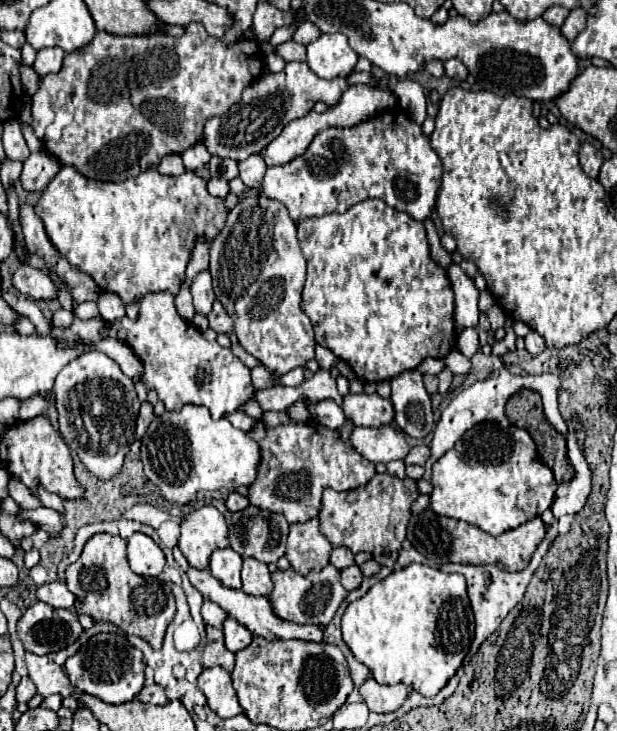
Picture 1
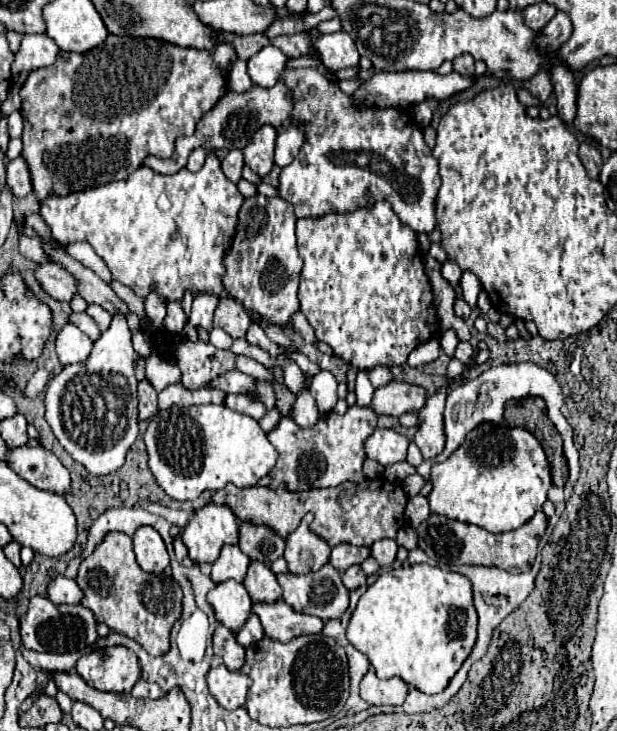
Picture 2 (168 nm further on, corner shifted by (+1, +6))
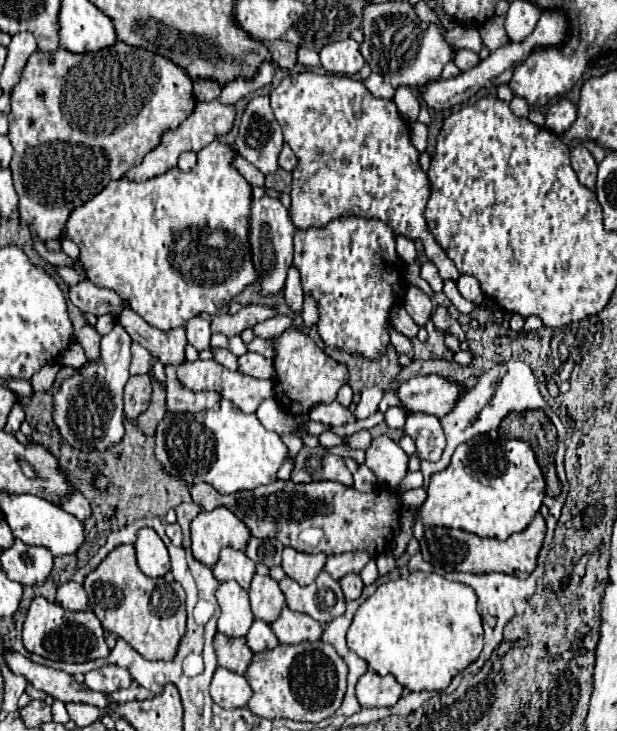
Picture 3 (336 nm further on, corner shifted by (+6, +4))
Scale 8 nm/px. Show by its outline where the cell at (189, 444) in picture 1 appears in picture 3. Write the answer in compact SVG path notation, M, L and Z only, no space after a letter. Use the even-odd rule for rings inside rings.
M220 400L214 408L206 412L166 412L158 422L154 432L154 456L162 470L188 486L198 482L212 484L220 494L234 494L238 490L254 490L260 484L270 484L276 480L276 470L282 466L286 458L286 446L282 444L276 432L266 430L256 414L240 412L230 400Z

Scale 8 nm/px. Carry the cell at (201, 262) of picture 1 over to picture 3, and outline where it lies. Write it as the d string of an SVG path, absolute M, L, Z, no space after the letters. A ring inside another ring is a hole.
M124 306L118 316L116 322L120 326L124 326L124 330L136 340L140 342L144 348L150 350L152 356L156 356L162 364L182 364L184 360L184 346L186 346L186 332L184 328L174 328L168 332L162 332L158 328L152 328L150 324L146 324L132 308Z

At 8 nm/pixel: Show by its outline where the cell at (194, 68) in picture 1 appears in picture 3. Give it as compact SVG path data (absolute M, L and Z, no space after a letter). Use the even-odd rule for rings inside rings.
M116 42L110 48L86 54L72 54L64 48L36 52L12 90L12 110L8 114L8 138L14 146L10 170L20 196L20 220L32 226L42 242L58 240L66 216L76 206L82 206L110 180L120 180L134 164L140 164L160 144L164 132L176 130L192 114L194 106L196 98L188 72L158 54L152 54L148 62L148 52L142 48Z

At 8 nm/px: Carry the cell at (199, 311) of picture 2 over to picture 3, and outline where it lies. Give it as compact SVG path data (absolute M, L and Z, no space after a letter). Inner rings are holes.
M194 316L188 320L186 324L186 334L188 334L188 342L200 352L206 350L210 346L210 322L202 316Z

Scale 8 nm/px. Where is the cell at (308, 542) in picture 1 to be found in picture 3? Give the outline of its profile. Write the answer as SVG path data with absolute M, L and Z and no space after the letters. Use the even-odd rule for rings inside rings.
M284 548L282 552L282 570L286 576L296 580L300 586L308 586L316 580L326 564L326 554L306 554L294 548Z

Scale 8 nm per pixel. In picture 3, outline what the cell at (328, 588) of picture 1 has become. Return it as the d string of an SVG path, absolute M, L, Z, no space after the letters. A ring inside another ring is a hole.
M320 572L310 586L300 586L286 576L280 582L280 590L284 592L290 610L308 614L320 624L328 624L330 620L342 616L344 612L342 588L326 572Z

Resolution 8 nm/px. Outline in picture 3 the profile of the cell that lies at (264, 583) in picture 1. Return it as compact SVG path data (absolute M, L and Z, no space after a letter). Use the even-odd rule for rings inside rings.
M256 574L250 584L250 606L254 612L254 618L264 620L264 622L274 622L278 618L278 612L282 610L284 594L278 588L278 582L272 580L270 576L260 576Z

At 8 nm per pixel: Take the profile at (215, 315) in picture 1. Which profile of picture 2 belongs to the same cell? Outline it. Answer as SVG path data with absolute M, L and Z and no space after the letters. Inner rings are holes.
M221 296L219 306L215 310L215 326L223 328L233 338L243 338L251 324L253 322L251 322L249 314L243 310L243 306L239 302L235 302L229 296Z

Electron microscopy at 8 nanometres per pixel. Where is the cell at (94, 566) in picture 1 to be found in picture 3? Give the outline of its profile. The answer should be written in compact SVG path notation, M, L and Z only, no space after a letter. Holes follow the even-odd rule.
M122 544L116 546L82 582L86 596L88 596L88 606L90 610L100 618L102 628L106 632L112 632L126 640L142 658L146 660L172 660L176 656L178 642L184 634L186 628L186 608L184 608L184 588L178 582L166 582L164 578L148 578L140 572L136 566L136 556L134 556L134 546L132 544Z

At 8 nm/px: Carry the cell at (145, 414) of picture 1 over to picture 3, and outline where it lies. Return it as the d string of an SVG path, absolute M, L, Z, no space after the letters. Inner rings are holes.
M150 374L132 376L124 388L124 412L128 420L136 420L150 404L152 382Z

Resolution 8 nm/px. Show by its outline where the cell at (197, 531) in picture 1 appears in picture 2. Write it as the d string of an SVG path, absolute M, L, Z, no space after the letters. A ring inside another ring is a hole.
M207 504L193 514L181 536L193 562L213 564L225 544L239 542L239 520L229 506Z

